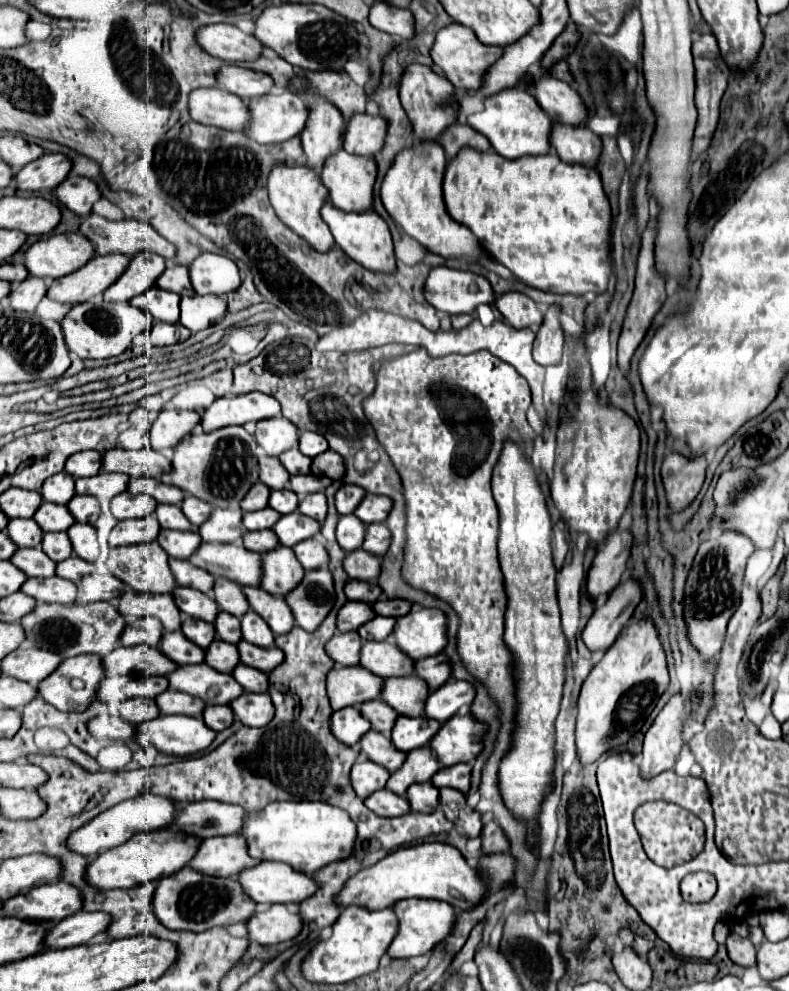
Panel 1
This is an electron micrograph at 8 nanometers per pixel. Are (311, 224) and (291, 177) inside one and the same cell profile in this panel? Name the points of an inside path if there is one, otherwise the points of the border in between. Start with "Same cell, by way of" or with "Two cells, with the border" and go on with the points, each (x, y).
Same cell, by way of (310, 210)

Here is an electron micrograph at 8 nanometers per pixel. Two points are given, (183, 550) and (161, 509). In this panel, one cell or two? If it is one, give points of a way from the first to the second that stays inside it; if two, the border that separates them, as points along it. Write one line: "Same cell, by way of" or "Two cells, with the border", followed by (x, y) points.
Two cells, with the border (161, 529), (197, 531)

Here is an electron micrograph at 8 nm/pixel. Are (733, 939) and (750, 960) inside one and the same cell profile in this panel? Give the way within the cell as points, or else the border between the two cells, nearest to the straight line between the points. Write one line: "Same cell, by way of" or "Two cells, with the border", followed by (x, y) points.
Same cell, by way of (744, 949)

